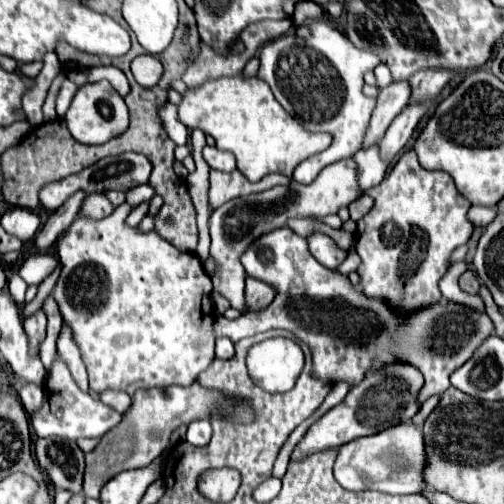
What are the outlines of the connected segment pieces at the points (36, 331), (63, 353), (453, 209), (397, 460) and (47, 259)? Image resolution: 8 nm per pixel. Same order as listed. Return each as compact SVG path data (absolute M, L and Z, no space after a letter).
M40 309L34 315L30 315L28 319L24 319L24 329L30 337L30 349L38 353L38 343L46 335L46 313Z
M62 325L62 333L58 337L58 353L66 361L66 365L70 367L70 371L72 371L76 383L80 385L80 389L88 391L88 373L86 373L84 361L80 357L80 347L76 347L76 341L72 339L70 325Z
M406 151L388 171L382 183L368 189L366 195L374 199L374 207L358 221L358 227L356 227L356 235L358 235L356 253L362 259L362 265L358 267L362 291L366 293L366 297L388 303L388 307L402 317L414 311L426 309L428 305L436 305L436 301L442 299L438 281L448 273L452 265L450 257L454 249L468 243L472 235L472 223L468 219L470 203L466 201L466 197L458 193L448 173L426 171L418 163L418 157L414 151Z
M402 423L382 433L354 439L338 449L338 459L334 463L336 481L348 491L384 491L392 495L404 493L426 493L424 481L426 469L426 447L422 429L414 423Z
M34 253L30 255L22 267L18 269L20 277L28 283L28 285L40 285L54 269L56 269L58 261L56 257L48 255L48 253Z

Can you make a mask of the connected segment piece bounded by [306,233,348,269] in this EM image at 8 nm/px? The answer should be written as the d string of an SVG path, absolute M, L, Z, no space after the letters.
M312 233L306 237L306 241L308 241L308 249L310 249L312 257L316 257L316 261L328 269L336 269L348 255L348 253L340 251L336 247L336 243L324 233Z

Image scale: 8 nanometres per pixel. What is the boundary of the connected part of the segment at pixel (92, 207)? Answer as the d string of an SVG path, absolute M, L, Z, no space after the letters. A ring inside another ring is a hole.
M96 193L96 195L90 195L88 201L82 203L80 213L82 213L82 215L90 215L90 217L94 217L94 219L104 219L104 217L112 215L114 209L116 209L116 207L108 201L108 197L106 197L104 193Z

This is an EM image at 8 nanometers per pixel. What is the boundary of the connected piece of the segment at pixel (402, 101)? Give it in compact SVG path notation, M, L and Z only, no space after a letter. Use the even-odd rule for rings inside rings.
M408 81L390 83L388 87L384 87L380 91L378 105L376 105L376 109L372 113L372 121L370 121L370 127L366 131L362 149L370 147L378 137L382 137L386 133L388 125L404 109L404 105L408 105L408 101L410 101L410 85L408 85Z

